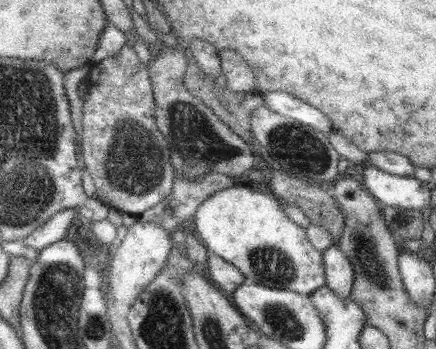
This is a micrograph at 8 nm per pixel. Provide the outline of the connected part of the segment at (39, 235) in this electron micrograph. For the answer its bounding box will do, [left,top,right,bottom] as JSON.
[22,209,75,251]

